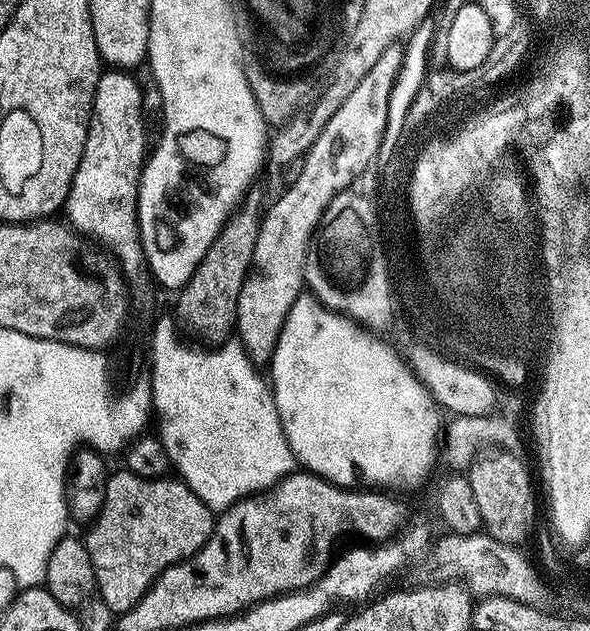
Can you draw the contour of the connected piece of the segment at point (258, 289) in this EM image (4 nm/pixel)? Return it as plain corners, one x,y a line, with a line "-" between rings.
396,43
381,55
381,60
369,70
369,75
357,83
353,95
349,95
333,119
329,119
325,131
317,135
313,147
306,153
301,175
289,182
288,189
268,209
266,206
262,214
257,247
253,247
251,266
237,299
235,320
237,339
257,367
270,362
285,319
293,303
297,303
304,292
305,259
311,246
311,236
325,215
325,207
333,203
338,193
348,192
354,186
351,184
376,164
389,115
390,93
402,65
403,50
404,46

